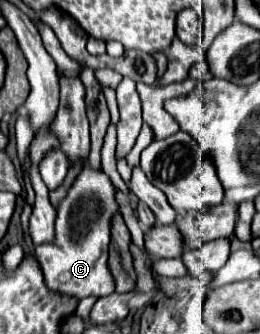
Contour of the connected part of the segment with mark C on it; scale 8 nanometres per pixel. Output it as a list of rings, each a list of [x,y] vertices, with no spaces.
[[[89,165],[77,175],[69,187],[65,199],[57,207],[55,239],[43,243],[35,249],[37,261],[45,271],[45,281],[51,291],[61,291],[61,295],[73,297],[105,297],[115,291],[115,281],[107,265],[109,241],[111,241],[111,221],[119,213],[119,203],[115,199],[115,187],[103,169],[91,169]]]

